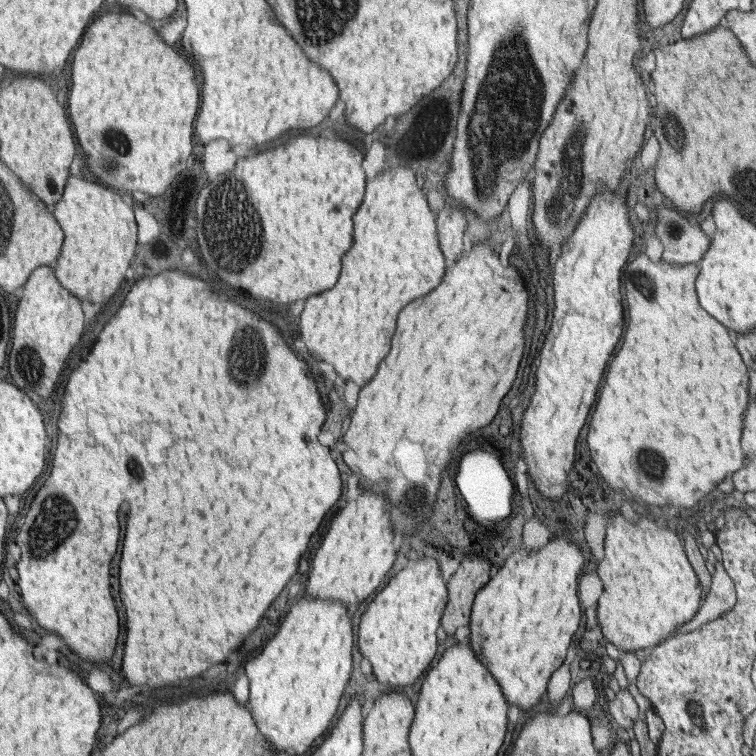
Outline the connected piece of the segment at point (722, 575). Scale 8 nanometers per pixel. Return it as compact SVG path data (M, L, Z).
M717 561L715 574L712 576L711 588L706 599L696 612L692 620L678 626L668 637L689 633L699 629L702 625L713 621L728 612L736 604L737 594L735 584L730 575L723 568L722 562Z

